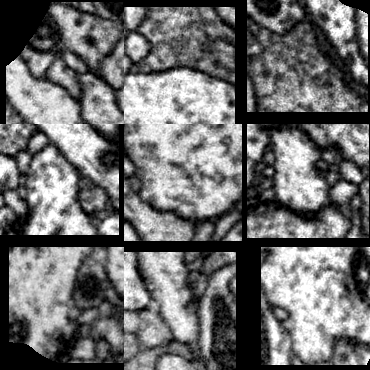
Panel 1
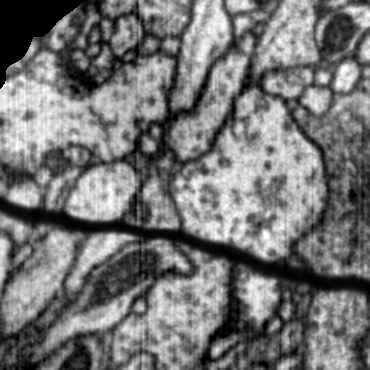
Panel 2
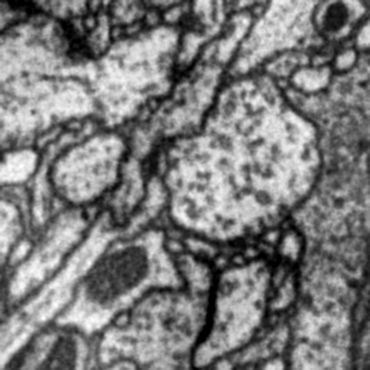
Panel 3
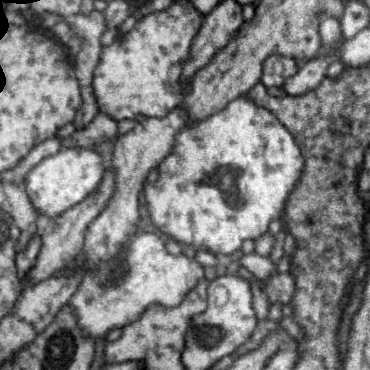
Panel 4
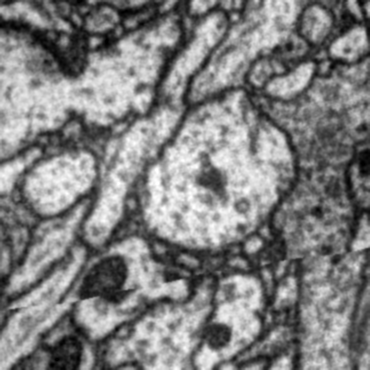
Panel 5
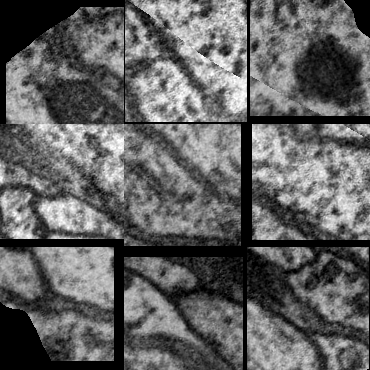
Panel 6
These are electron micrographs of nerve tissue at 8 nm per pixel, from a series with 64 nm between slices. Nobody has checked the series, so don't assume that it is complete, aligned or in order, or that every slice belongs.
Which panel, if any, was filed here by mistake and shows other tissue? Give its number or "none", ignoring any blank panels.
6

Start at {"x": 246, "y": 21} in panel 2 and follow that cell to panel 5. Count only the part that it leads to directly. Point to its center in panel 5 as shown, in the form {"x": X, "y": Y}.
{"x": 233, "y": 2}

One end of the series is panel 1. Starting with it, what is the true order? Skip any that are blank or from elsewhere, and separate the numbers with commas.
1, 2, 3, 5, 4

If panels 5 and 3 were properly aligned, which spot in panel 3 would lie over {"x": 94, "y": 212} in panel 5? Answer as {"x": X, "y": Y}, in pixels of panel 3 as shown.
{"x": 116, "y": 199}

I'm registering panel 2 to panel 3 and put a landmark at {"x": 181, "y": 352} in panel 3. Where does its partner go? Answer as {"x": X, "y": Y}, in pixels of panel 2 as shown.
{"x": 201, "y": 339}

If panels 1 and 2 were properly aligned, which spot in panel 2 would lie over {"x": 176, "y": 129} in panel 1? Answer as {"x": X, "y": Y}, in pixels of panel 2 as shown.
{"x": 247, "y": 174}

